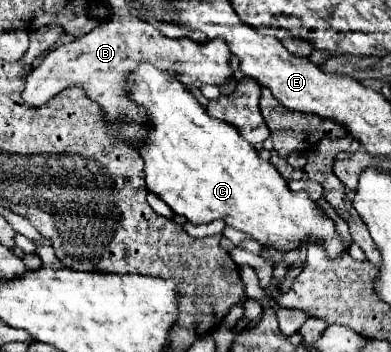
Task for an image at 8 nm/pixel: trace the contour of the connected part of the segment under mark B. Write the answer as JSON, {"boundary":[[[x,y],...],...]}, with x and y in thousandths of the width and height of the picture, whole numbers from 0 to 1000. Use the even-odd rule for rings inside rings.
{"boundary":[[[271,60],[194,116],[133,139],[72,213],[56,281],[72,304],[92,310],[159,253],[210,247],[220,270],[261,304],[266,344],[297,372],[292,401],[317,401],[348,423],[353,389],[363,389],[363,327],[353,321],[353,304],[332,304],[317,230],[343,196],[353,196],[358,179],[389,179],[435,213],[481,213],[496,224],[496,247],[512,253],[517,241],[563,247],[598,219],[588,162],[593,151],[568,111],[542,111],[532,122],[501,122],[491,111],[430,111],[384,60]]]}

